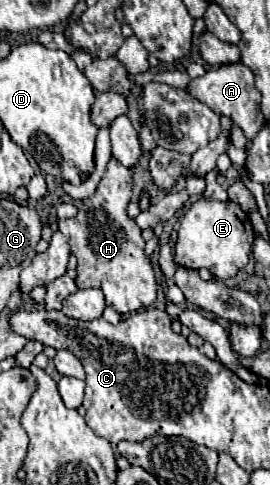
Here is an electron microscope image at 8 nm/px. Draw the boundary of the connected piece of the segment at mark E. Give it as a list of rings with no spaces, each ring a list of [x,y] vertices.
[[[200,197],[190,205],[190,209],[180,219],[178,241],[174,247],[174,261],[186,269],[208,269],[218,279],[234,277],[246,263],[252,253],[254,229],[248,215],[232,201],[216,201]]]

